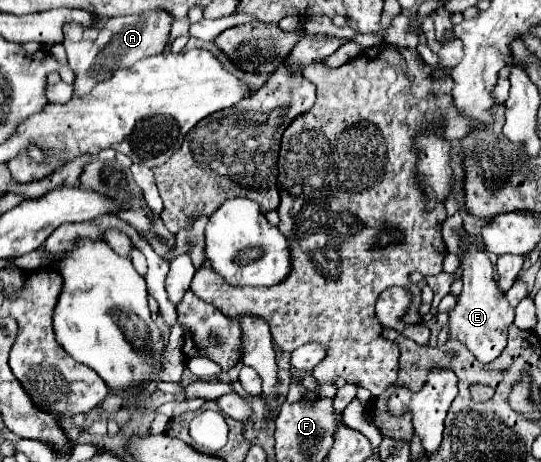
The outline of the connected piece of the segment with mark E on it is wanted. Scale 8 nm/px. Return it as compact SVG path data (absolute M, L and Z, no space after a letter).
M465 233L465 249L461 253L461 271L463 271L463 291L457 301L457 305L449 311L449 335L451 339L457 339L471 349L471 353L483 361L491 363L495 357L501 355L501 351L507 345L507 327L513 323L515 311L509 307L505 297L501 295L501 289L497 287L497 281L493 277L493 263L483 247L479 247L473 239L473 235Z

